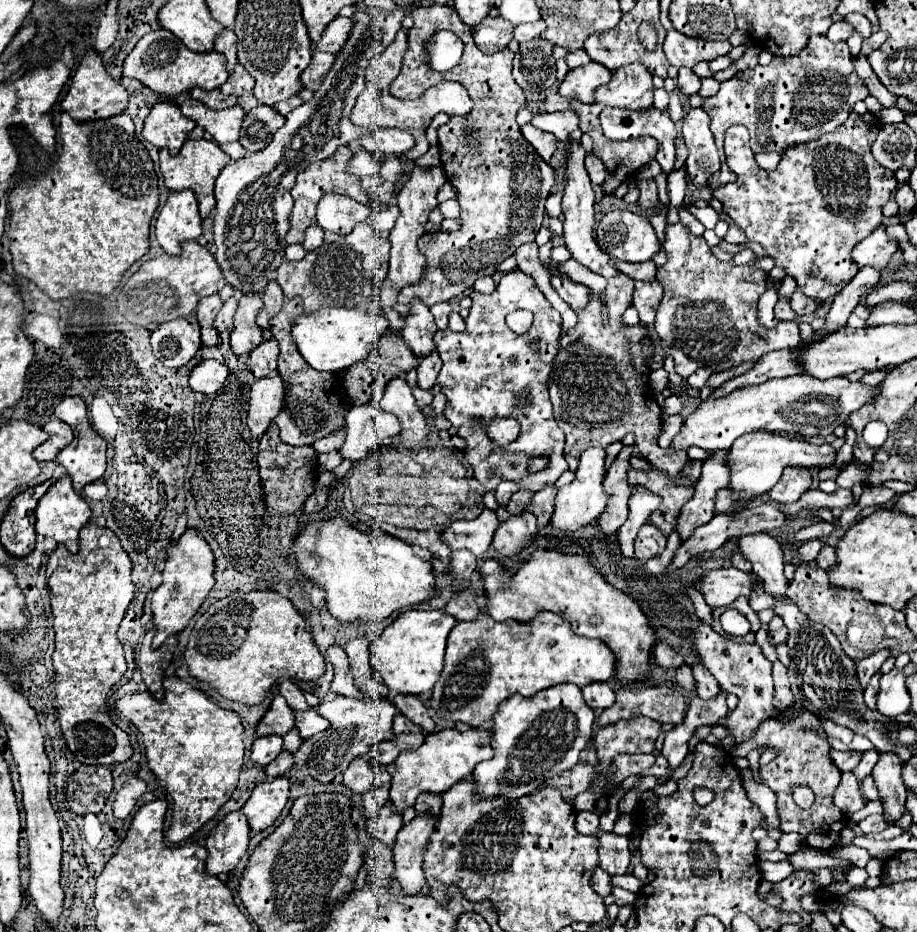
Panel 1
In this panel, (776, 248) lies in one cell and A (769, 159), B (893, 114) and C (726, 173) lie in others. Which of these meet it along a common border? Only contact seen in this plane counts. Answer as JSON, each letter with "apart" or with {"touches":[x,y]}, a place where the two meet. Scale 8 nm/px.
{"A":{"touches":[766,169]},"B":{"touches":[880,121]},"C":{"touches":[730,169]}}

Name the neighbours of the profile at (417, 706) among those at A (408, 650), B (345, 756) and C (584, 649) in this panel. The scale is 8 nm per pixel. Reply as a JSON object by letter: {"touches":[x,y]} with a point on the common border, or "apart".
{"A":{"touches":[405,693]},"B":{"touches":[393,704]},"C":{"touches":[430,710]}}

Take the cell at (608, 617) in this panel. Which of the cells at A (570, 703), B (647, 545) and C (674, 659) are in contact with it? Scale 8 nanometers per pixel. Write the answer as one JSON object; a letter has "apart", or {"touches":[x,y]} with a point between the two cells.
{"A":"apart","B":"apart","C":{"touches":[651,651]}}

